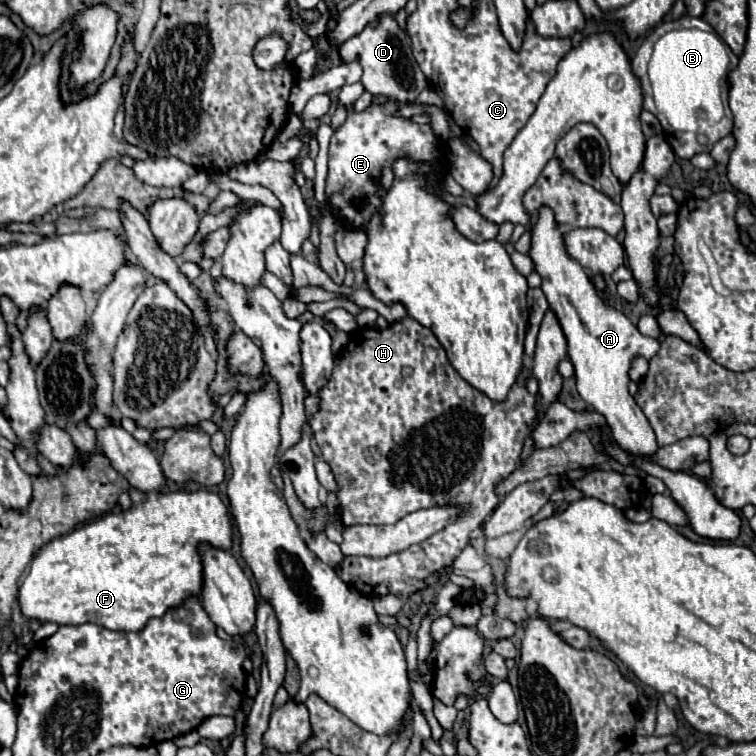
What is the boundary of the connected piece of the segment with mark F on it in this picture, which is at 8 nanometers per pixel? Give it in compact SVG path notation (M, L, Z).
M132 488L132 506L128 510L118 510L118 512L108 512L96 520L92 520L90 524L84 524L82 528L72 530L66 536L54 538L52 542L48 542L32 560L30 564L30 572L24 578L22 586L20 586L20 606L24 616L32 618L32 620L40 620L40 622L56 622L60 626L64 624L98 624L104 626L108 630L128 630L128 632L140 632L150 618L162 618L168 610L172 608L180 608L184 606L186 600L190 598L198 598L202 596L202 588L204 588L204 566L202 566L202 552L200 546L208 544L210 548L218 548L218 550L232 550L232 536L234 536L234 524L232 524L232 516L228 506L222 502L222 498L216 492L210 490L176 490L176 492L140 492L136 488Z

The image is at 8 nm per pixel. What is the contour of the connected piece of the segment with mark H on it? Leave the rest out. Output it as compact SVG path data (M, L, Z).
M406 316L386 330L364 328L350 334L348 346L338 354L334 370L326 386L320 390L318 410L310 414L314 438L322 450L322 458L330 464L338 482L340 520L345 526L356 524L394 524L422 508L456 506L460 508L456 520L444 530L432 534L420 544L392 554L384 560L364 556L348 556L336 566L336 574L348 586L362 594L410 598L414 592L428 588L428 576L448 568L454 558L470 544L470 534L480 530L486 516L494 512L500 498L496 488L506 480L518 464L522 442L536 422L536 396L528 394L524 380L530 372L524 370L504 402L492 402L480 390L472 388L448 362L446 352L432 330L424 328L414 318Z

